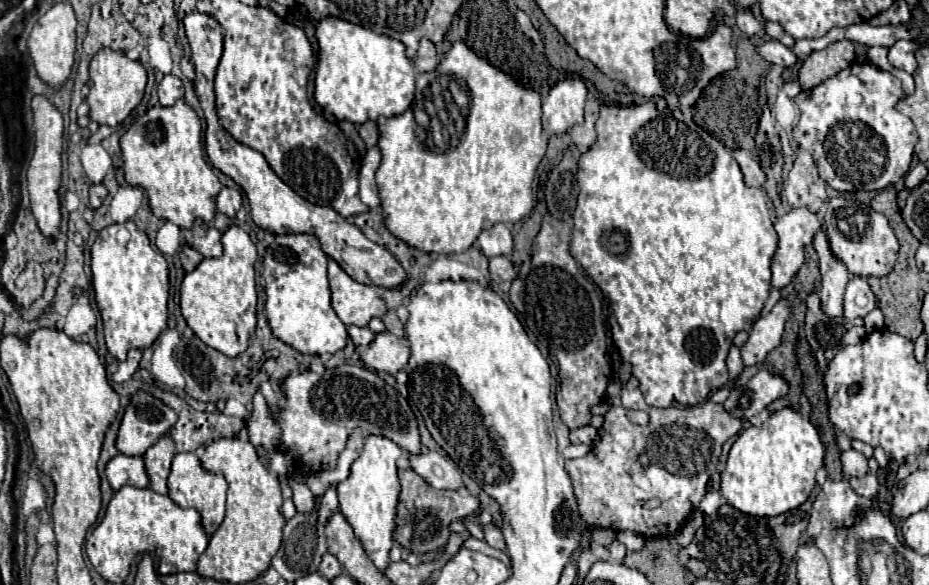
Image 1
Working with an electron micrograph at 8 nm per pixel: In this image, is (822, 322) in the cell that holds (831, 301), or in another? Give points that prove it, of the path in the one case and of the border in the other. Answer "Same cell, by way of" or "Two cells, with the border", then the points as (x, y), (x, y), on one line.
Two cells, with the border (819, 292), (822, 309), (826, 313), (828, 313), (828, 315), (830, 315), (832, 319), (835, 319), (837, 322), (844, 322)

